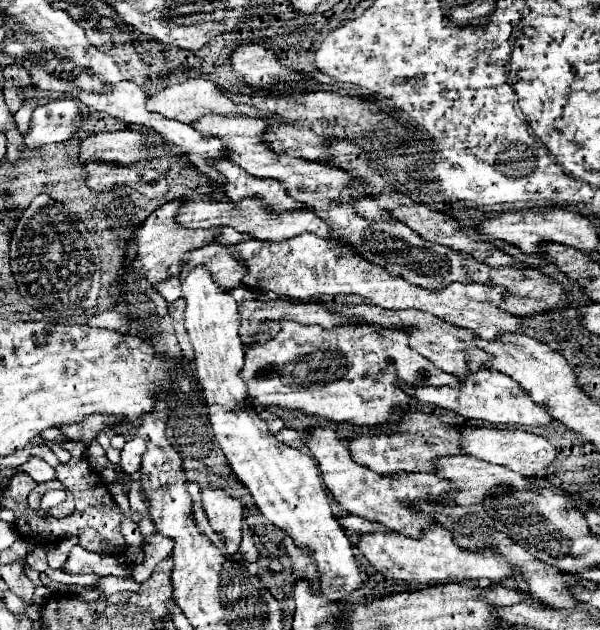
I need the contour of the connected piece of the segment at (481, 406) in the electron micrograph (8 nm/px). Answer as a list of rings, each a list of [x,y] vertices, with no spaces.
[[[480,370],[476,374],[470,374],[462,380],[460,388],[432,388],[432,386],[404,386],[404,392],[408,392],[412,398],[434,404],[444,410],[452,410],[464,418],[480,418],[490,424],[506,424],[506,426],[550,426],[554,422],[552,414],[548,414],[548,408],[544,404],[532,402],[528,398],[528,392],[524,392],[510,376],[504,376],[496,370]]]

